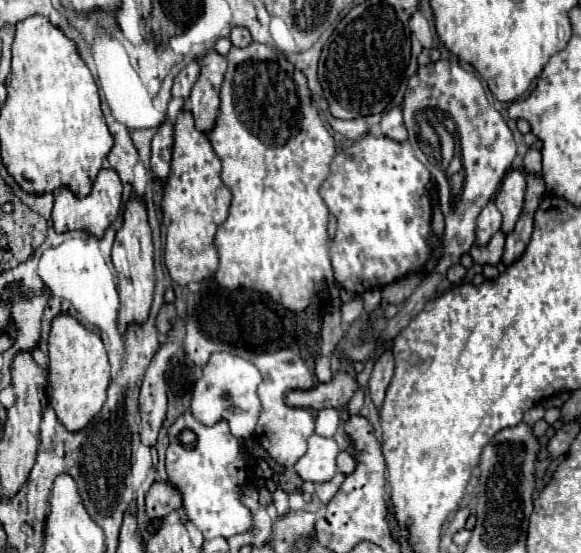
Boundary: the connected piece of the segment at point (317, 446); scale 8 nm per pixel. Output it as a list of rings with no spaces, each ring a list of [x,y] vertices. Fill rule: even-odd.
[[[313,433],[307,439],[307,453],[295,463],[295,471],[303,481],[329,481],[335,471],[339,447],[333,439]]]

